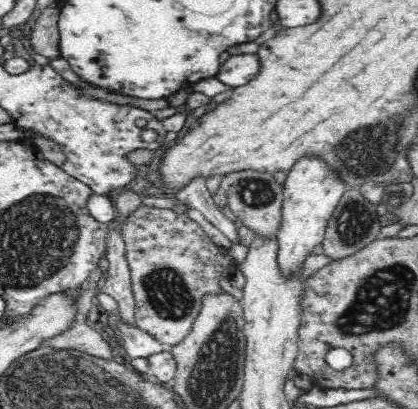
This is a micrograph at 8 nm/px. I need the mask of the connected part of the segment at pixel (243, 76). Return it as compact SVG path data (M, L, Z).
M257 54L225 56L216 78L232 88L246 85L261 71L261 61Z

